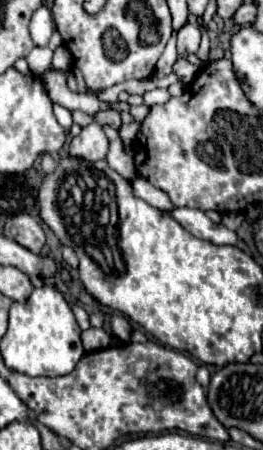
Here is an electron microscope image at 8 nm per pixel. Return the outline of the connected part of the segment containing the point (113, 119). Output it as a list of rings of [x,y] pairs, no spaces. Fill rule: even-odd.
[[[105,110],[105,112],[99,112],[97,116],[95,116],[95,122],[99,122],[101,126],[103,124],[109,124],[109,126],[113,126],[115,130],[119,130],[121,128],[121,114],[117,112],[117,110]]]

